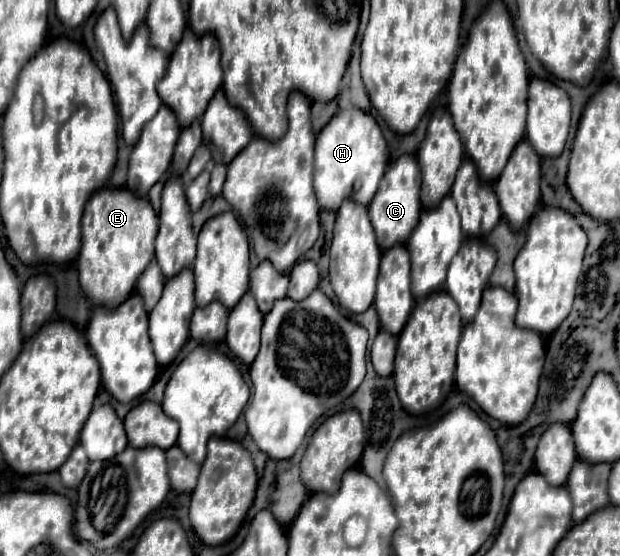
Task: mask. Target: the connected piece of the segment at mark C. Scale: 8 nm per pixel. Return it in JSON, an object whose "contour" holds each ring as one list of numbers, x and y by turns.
{"contour":[[404,154,396,160,392,160,382,176,380,188,376,190,372,202,368,204,370,212,370,222,376,230,378,246,382,250,388,250,394,244,404,244,406,238,410,236,410,230,414,230,420,214,420,170,418,162,412,154]]}

